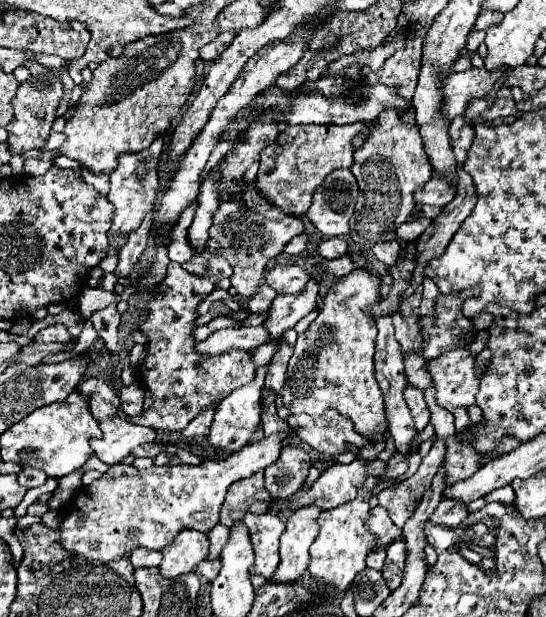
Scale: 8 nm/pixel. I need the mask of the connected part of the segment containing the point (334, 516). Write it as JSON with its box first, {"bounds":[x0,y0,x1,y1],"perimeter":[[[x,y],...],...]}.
{"bounds":[308,488,372,594],"perimeter":[[[362,488],[352,502],[332,510],[322,510],[320,518],[316,520],[320,526],[320,534],[310,548],[310,566],[308,566],[310,578],[316,584],[330,586],[334,592],[344,594],[352,584],[352,580],[356,578],[356,574],[366,568],[364,560],[366,554],[372,550],[372,534],[364,530],[364,522],[370,514],[368,502],[370,502],[370,488]]]}

